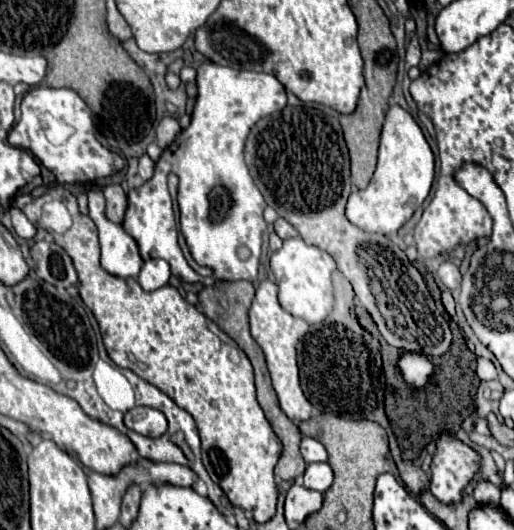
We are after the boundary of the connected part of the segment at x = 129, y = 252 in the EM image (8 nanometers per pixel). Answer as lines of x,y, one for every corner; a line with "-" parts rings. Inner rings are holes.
100,190
88,192
88,210
90,218
96,222
100,232
102,268
118,278
136,278
144,264
138,246
134,238
126,234
120,224
114,224
106,218

